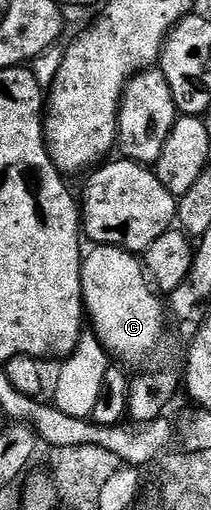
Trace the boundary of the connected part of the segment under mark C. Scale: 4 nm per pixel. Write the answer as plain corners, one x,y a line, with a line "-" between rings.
100,245
93,249
82,259
82,305
89,325
90,322
94,325
92,333
111,359
119,358
117,361
122,364
145,363
168,326
163,299
161,302
157,298
159,295
152,289
143,263
129,250

